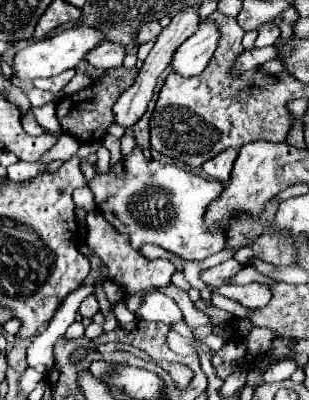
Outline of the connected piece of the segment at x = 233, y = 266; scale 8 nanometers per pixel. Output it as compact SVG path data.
M232 258L232 260L226 260L226 262L218 264L218 266L212 266L212 268L202 270L202 272L200 272L200 278L202 278L202 282L206 282L206 284L210 284L210 286L222 286L222 284L226 284L228 278L234 276L240 268L242 268L242 266Z

